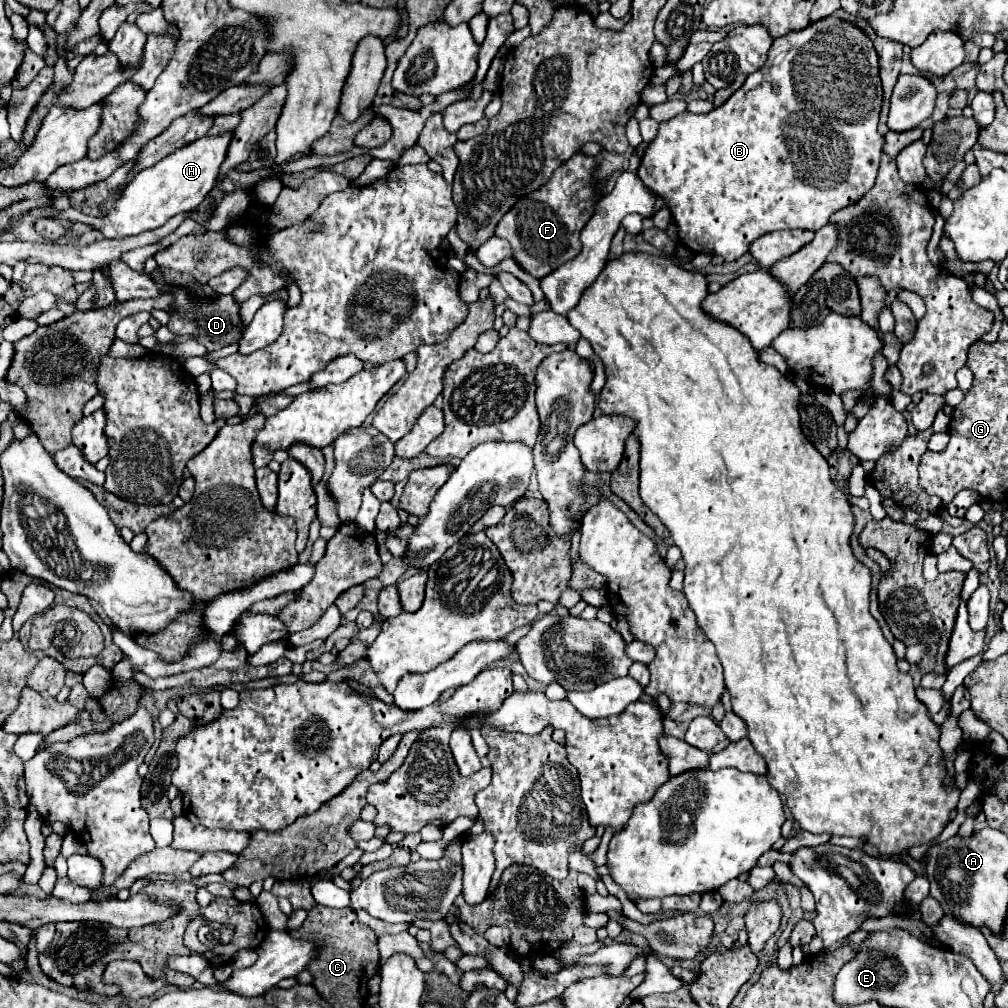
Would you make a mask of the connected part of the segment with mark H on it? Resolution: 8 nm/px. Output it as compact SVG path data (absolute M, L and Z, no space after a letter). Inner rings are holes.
M222 132L218 136L204 136L184 148L178 148L158 164L140 170L134 176L134 180L126 186L114 208L102 218L84 216L74 208L56 210L56 206L52 206L52 216L60 220L82 220L86 224L92 224L106 238L124 238L124 236L140 234L144 230L158 228L160 224L166 224L172 216L186 210L196 210L202 204L206 194L214 188L220 164L226 160L230 142L232 142L232 132Z

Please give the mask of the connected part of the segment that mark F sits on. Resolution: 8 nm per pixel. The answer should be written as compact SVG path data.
M572 156L560 168L556 168L546 186L532 192L532 202L516 202L498 222L496 236L510 242L514 260L534 278L544 278L582 250L582 244L578 240L580 230L594 214L594 206L600 200L600 194L596 194L592 186L594 166L596 162L592 156Z

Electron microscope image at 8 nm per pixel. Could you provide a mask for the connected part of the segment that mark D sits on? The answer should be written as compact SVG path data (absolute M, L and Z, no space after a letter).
M176 288L176 312L170 312L168 330L176 336L190 336L204 344L208 350L220 350L232 342L238 342L244 334L240 326L240 302L232 294L216 296L216 300L192 300L184 288Z

